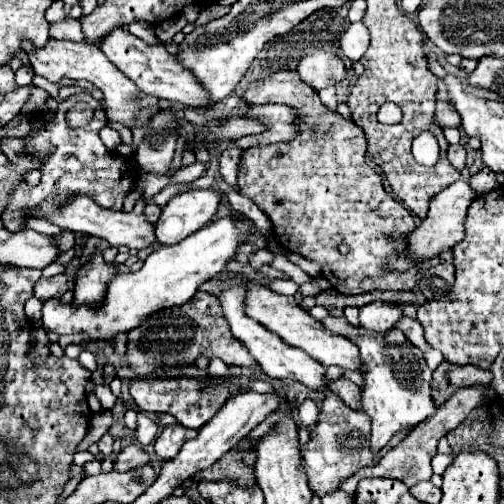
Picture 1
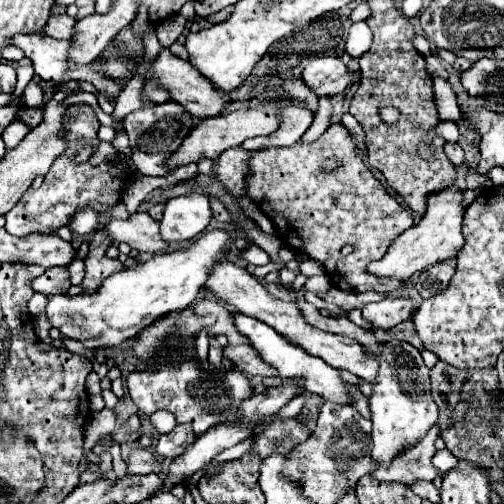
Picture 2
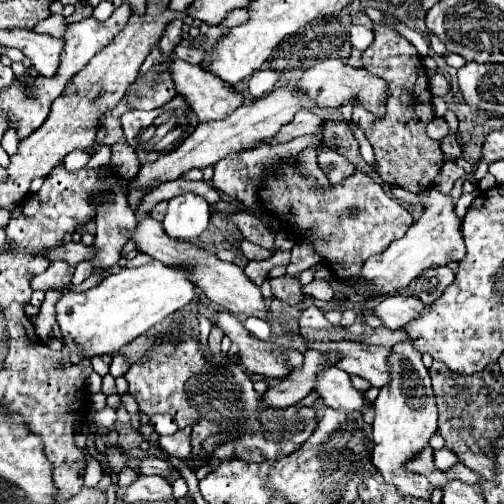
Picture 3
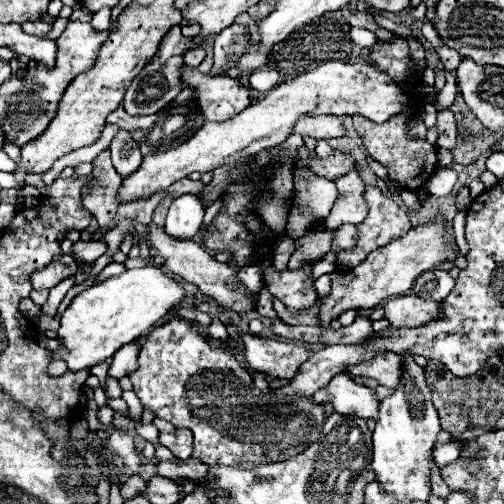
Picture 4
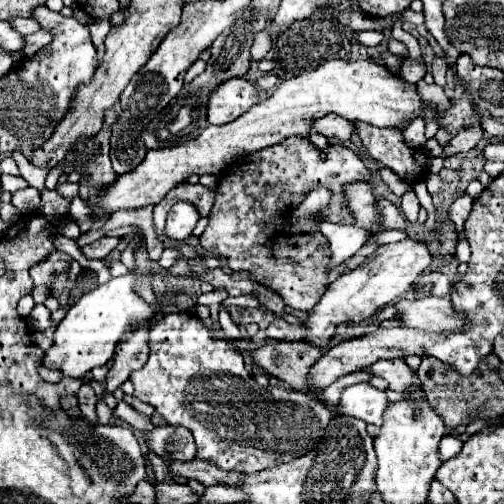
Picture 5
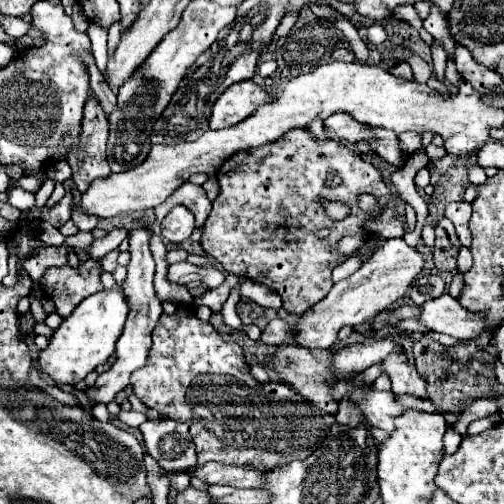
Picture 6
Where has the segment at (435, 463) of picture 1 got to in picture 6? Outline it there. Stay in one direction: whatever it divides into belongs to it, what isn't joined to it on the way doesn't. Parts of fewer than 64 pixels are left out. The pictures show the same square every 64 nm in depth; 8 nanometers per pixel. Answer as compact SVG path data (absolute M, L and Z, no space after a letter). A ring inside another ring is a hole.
M448 428L446 436L444 436L444 452L446 454L454 454L458 450L458 446L460 446L460 440L462 440L462 436L456 430Z

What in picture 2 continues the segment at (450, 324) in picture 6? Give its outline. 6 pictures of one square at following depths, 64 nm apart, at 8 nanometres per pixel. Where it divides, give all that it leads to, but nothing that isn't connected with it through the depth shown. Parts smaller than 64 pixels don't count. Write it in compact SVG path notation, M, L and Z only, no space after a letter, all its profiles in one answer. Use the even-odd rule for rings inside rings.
M384 298L382 302L374 302L364 306L362 314L366 320L374 324L374 328L394 328L396 324L410 320L414 312L414 302L410 298Z

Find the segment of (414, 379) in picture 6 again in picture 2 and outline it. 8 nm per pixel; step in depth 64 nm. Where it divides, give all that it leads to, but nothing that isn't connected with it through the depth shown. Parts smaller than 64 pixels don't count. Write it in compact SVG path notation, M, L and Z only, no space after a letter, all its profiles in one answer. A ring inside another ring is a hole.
M224 260L224 264L216 264L216 272L212 272L212 276L208 278L208 284L204 284L204 288L208 288L212 294L216 294L218 300L228 304L236 312L242 312L246 316L266 322L268 326L278 330L278 334L290 338L294 344L300 344L308 354L322 358L326 364L332 364L332 368L348 370L370 384L372 384L372 380L376 380L376 368L378 368L376 356L368 356L368 352L364 352L364 346L360 342L308 326L304 322L302 312L298 310L298 306L294 302L284 302L284 300L272 298L270 292L258 282L258 278L254 278L246 272L246 268L240 268L232 262Z

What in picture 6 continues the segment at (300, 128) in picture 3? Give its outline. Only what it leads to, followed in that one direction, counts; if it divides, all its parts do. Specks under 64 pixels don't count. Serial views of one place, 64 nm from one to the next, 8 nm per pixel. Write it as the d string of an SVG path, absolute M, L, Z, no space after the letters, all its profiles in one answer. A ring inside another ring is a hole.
M336 112L324 120L324 128L330 132L332 138L348 140L348 142L368 142L372 140L372 130L368 124L360 124L352 120L346 112Z

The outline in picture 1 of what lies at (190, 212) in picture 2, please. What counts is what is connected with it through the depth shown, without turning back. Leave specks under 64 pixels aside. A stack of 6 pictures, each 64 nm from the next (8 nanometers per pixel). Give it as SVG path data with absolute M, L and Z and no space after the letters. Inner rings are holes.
M190 190L174 196L162 210L156 224L156 238L160 244L178 244L200 226L208 224L220 206L214 190Z

